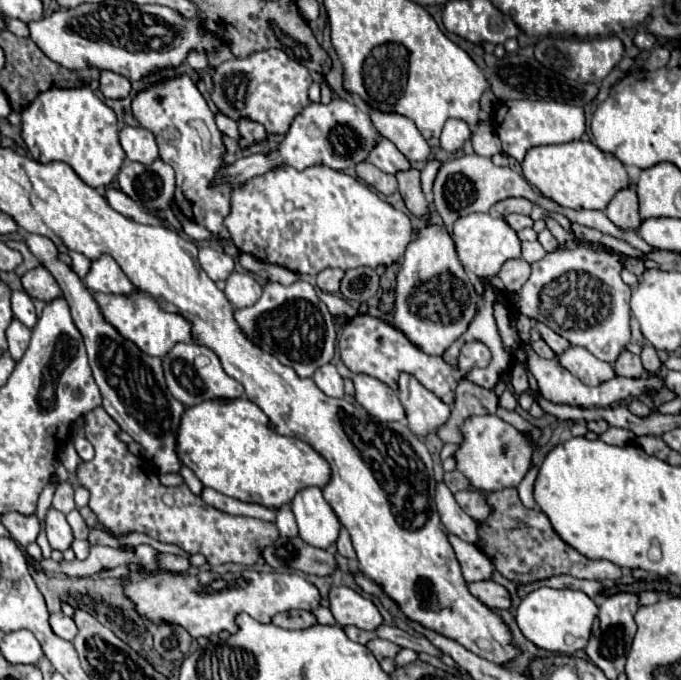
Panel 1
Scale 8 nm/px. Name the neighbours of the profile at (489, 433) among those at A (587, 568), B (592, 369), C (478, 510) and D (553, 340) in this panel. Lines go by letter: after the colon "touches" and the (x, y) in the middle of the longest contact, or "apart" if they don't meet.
A: touches (500, 489)
B: apart
C: touches (479, 491)
D: apart

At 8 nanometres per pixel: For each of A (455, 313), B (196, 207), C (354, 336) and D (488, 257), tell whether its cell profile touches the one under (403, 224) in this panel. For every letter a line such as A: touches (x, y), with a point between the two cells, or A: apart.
A: touches (406, 247)
B: touches (228, 215)
C: apart
D: apart

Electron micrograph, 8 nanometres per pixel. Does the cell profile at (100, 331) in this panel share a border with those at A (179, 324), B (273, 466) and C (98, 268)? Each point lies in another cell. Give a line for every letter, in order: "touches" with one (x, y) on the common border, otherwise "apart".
A: touches (119, 332)
B: touches (176, 437)
C: touches (86, 287)

